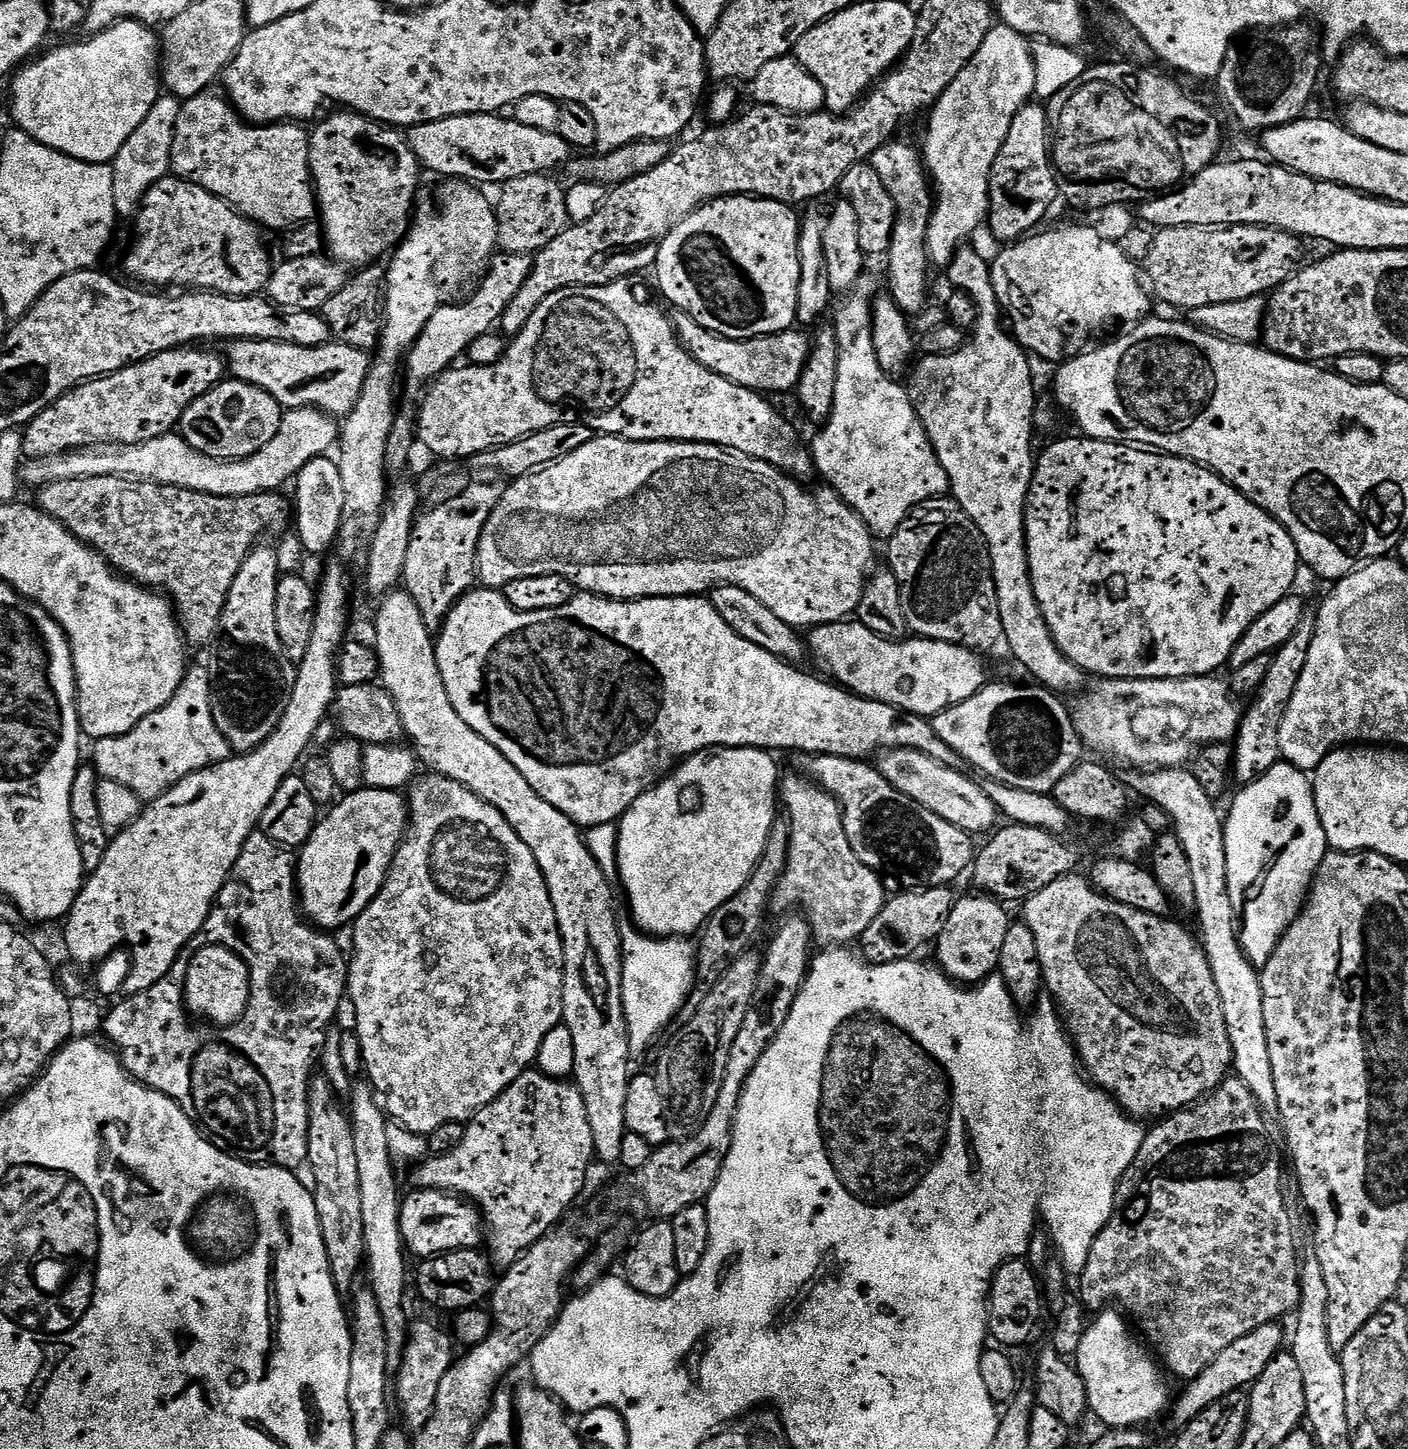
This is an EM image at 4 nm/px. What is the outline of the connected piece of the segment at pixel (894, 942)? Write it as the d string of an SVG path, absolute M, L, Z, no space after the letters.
M921 888L919 890L900 890L889 895L884 901L882 910L878 910L878 918L866 926L860 935L858 944L862 946L862 955L869 964L889 964L899 960L911 960L917 955L919 948L931 945L942 934L942 926L946 926L946 918L950 918L950 910L954 903L953 889Z

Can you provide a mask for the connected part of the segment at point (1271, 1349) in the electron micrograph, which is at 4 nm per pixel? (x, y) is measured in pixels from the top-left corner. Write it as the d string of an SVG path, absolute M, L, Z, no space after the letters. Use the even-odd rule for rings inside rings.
M1273 1322L1258 1326L1258 1330L1250 1334L1242 1334L1242 1338L1238 1338L1234 1346L1226 1346L1226 1350L1222 1350L1222 1354L1218 1354L1218 1358L1214 1358L1214 1362L1210 1362L1210 1366L1202 1370L1202 1374L1187 1381L1183 1385L1184 1393L1177 1400L1175 1397L1170 1408L1170 1417L1172 1416L1173 1422L1176 1423L1175 1427L1184 1428L1194 1418L1198 1418L1198 1414L1202 1414L1206 1406L1214 1406L1218 1398L1226 1398L1226 1394L1251 1389L1256 1380L1262 1378L1262 1370L1266 1370L1266 1366L1270 1366L1273 1358L1285 1347L1284 1332L1280 1326L1279 1323Z

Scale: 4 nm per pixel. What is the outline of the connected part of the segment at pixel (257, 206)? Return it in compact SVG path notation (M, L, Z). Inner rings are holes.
M205 90L181 103L173 140L171 171L181 180L192 181L210 190L253 224L265 229L288 230L311 221L317 215L318 205L310 170L309 129L296 122L249 126L223 95L215 96L214 93Z

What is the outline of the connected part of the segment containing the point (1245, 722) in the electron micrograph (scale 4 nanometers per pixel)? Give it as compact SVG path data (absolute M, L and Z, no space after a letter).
M1312 606L1305 607L1302 614L1302 622L1298 622L1298 630L1290 634L1290 638L1274 654L1270 662L1270 670L1266 672L1260 687L1255 690L1251 697L1252 705L1243 709L1240 718L1240 728L1234 737L1234 751L1232 754L1232 774L1237 785L1253 784L1259 776L1264 776L1281 759L1280 743L1280 720L1286 714L1286 706L1290 706L1290 698L1294 694L1294 686L1298 686L1298 678L1302 678L1302 669L1306 666L1306 654L1310 654L1310 642L1314 642L1314 630L1316 629L1317 609Z

